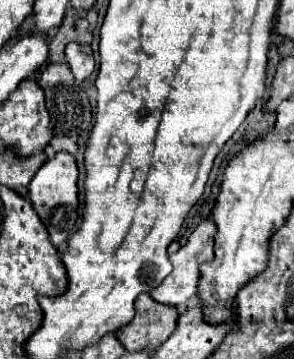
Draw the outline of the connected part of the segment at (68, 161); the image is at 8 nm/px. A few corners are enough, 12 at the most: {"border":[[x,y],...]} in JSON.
{"border":[[48,159],[28,185],[54,247],[76,231],[78,167]]}

